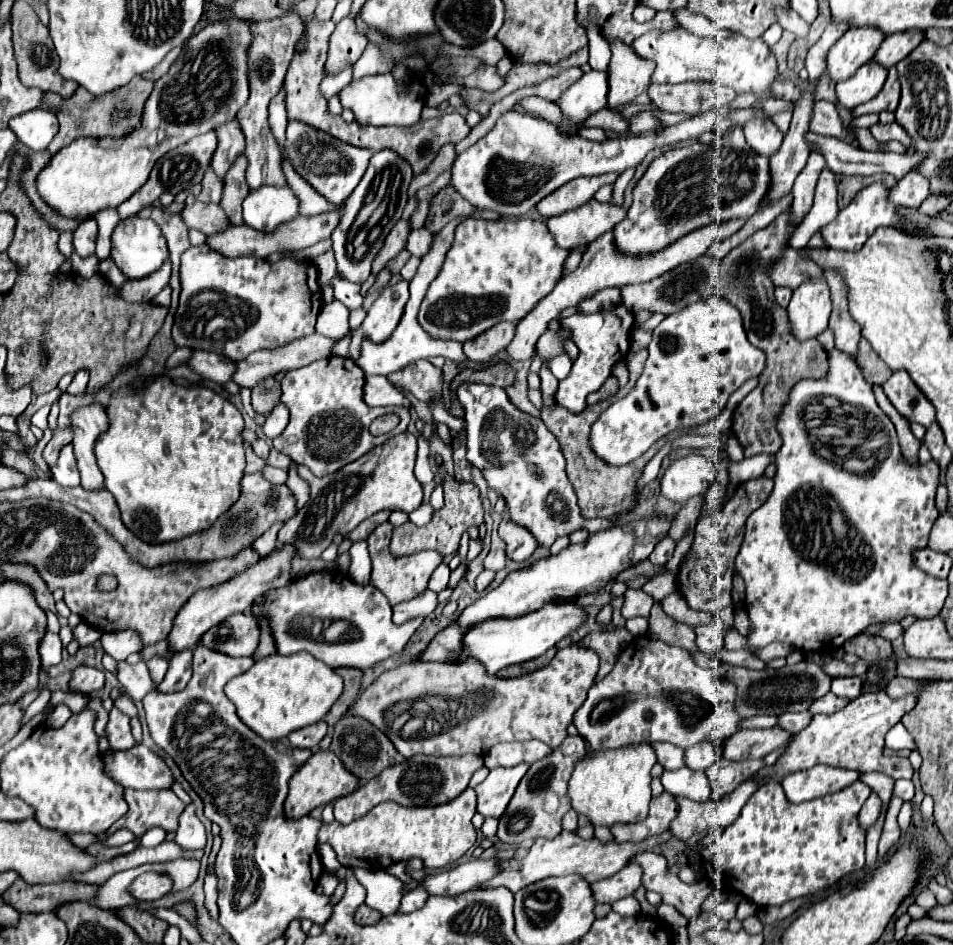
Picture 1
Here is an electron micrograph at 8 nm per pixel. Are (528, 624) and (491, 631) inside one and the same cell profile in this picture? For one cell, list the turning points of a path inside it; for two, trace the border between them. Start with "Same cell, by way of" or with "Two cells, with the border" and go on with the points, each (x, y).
Same cell, by way of (509, 625)

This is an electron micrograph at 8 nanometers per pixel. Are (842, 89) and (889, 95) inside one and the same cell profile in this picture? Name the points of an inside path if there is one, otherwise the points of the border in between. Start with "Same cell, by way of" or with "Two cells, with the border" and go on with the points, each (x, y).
Two cells, with the border (852, 110), (863, 103), (867, 103), (867, 101), (873, 99), (881, 91), (887, 80), (888, 70)

